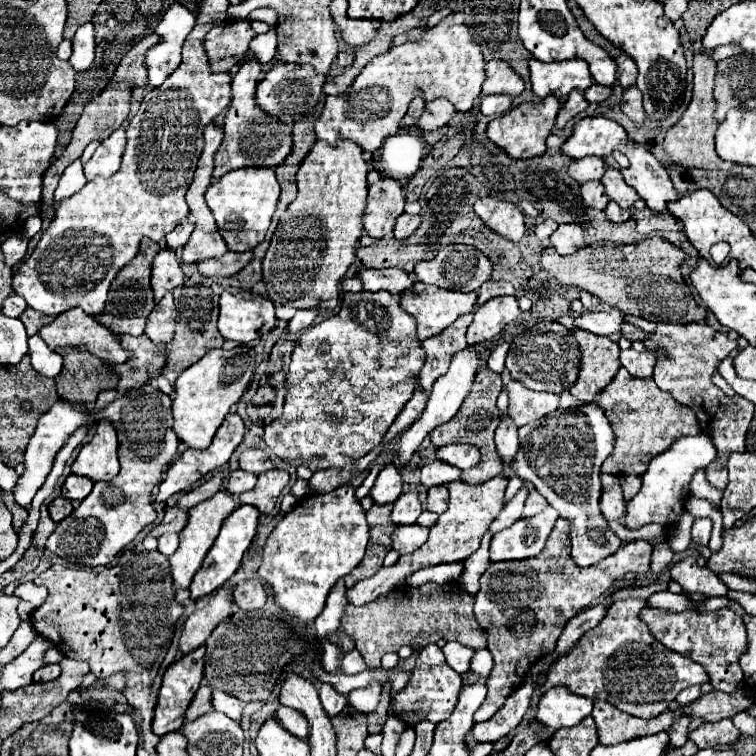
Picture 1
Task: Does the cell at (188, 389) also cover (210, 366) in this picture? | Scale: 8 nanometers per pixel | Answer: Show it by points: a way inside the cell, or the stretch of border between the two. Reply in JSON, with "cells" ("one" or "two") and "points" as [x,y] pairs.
{"cells":"one","points":[[203,380]]}

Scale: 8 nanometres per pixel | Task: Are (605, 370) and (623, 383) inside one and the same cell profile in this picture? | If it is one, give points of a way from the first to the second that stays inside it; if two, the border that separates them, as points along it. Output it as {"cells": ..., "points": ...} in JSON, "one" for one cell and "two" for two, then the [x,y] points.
{"cells":"two","points":[[595,402],[597,396],[599,396],[599,394],[614,380],[614,377],[618,374],[618,371],[620,370],[621,366]]}

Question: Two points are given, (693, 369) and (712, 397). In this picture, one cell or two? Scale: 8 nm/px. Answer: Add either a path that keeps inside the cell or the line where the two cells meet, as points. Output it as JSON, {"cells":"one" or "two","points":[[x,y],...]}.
{"cells":"one","points":[[696,387]]}

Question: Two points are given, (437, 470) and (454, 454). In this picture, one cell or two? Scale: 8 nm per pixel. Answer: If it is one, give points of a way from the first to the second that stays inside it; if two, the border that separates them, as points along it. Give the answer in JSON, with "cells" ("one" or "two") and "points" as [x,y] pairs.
{"cells":"two","points":[[436,460],[444,461],[444,463],[449,463],[450,465],[453,465],[454,467],[460,469],[462,473]]}

